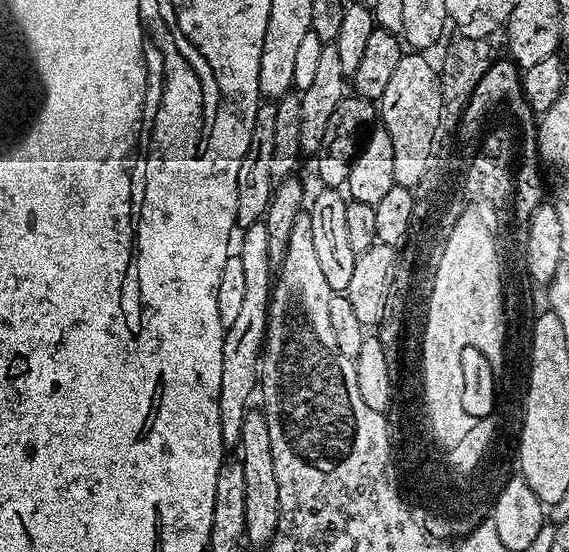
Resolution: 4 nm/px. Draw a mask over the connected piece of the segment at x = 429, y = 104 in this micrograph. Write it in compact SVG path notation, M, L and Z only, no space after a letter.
M419 52L404 53L401 60L397 60L397 68L385 92L377 100L377 114L381 119L382 129L389 132L389 140L393 140L393 176L395 185L414 188L427 174L427 168L433 161L431 149L435 146L435 133L441 130L441 112L443 111L443 97L439 83L439 71L427 59L426 55Z

